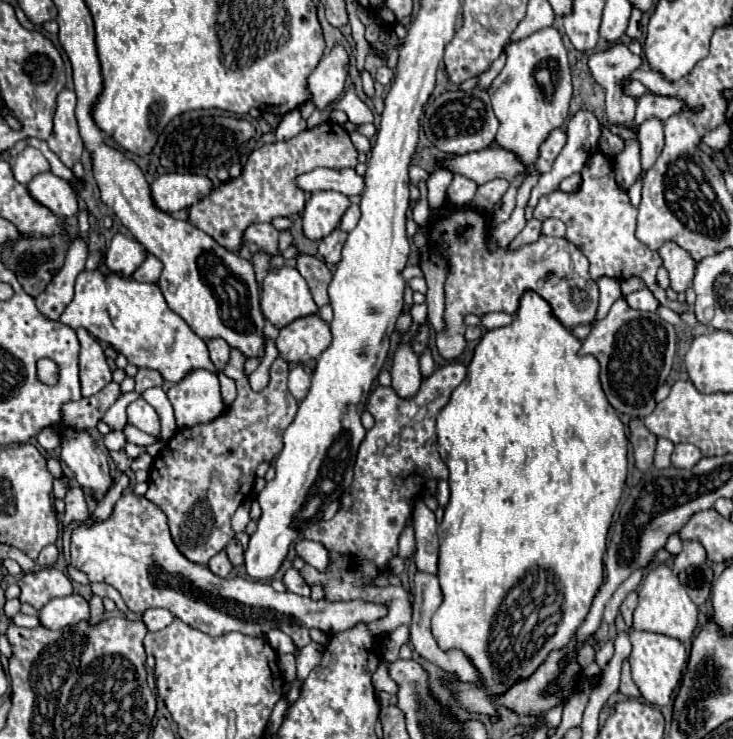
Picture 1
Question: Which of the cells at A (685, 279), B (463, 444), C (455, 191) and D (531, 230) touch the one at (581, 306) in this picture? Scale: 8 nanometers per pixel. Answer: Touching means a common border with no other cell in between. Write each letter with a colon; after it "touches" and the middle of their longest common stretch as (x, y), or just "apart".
A: apart
B: touches (546, 302)
C: touches (457, 206)
D: touches (524, 244)

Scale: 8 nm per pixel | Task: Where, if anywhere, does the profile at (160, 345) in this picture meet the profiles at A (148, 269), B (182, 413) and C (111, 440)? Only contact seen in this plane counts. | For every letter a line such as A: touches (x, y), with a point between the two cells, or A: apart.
A: touches (143, 281)
B: touches (191, 370)
C: apart

